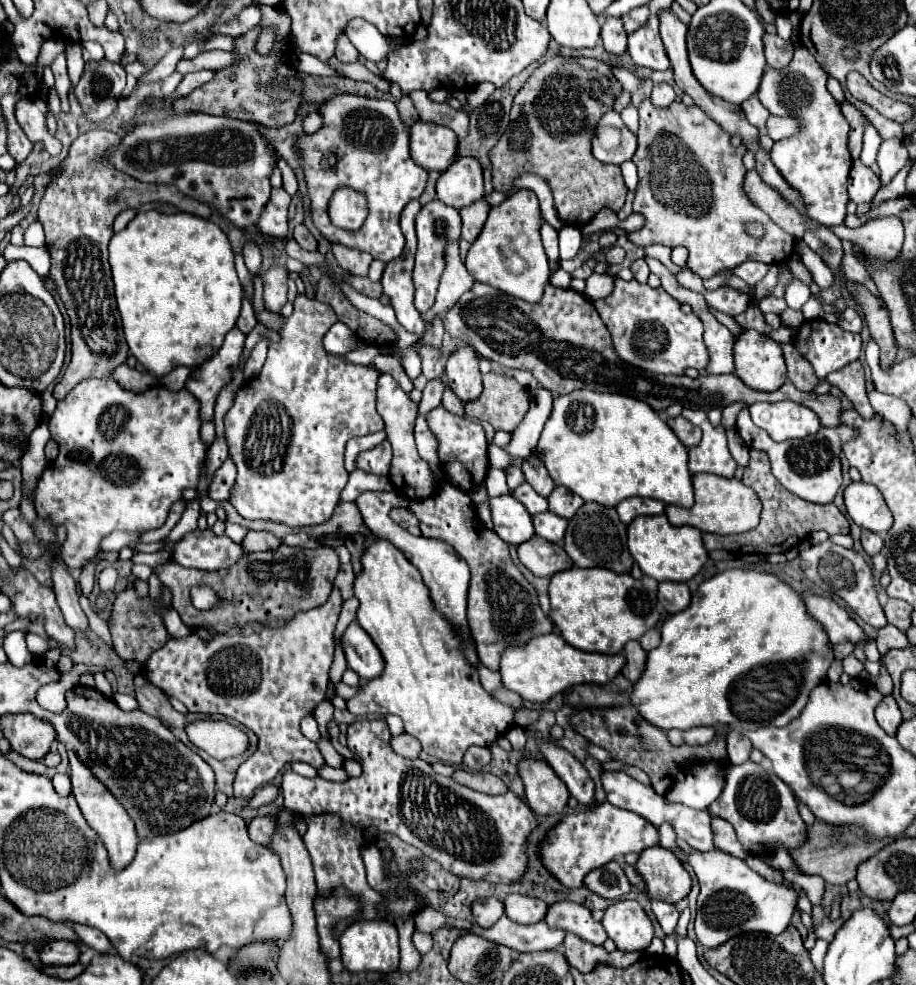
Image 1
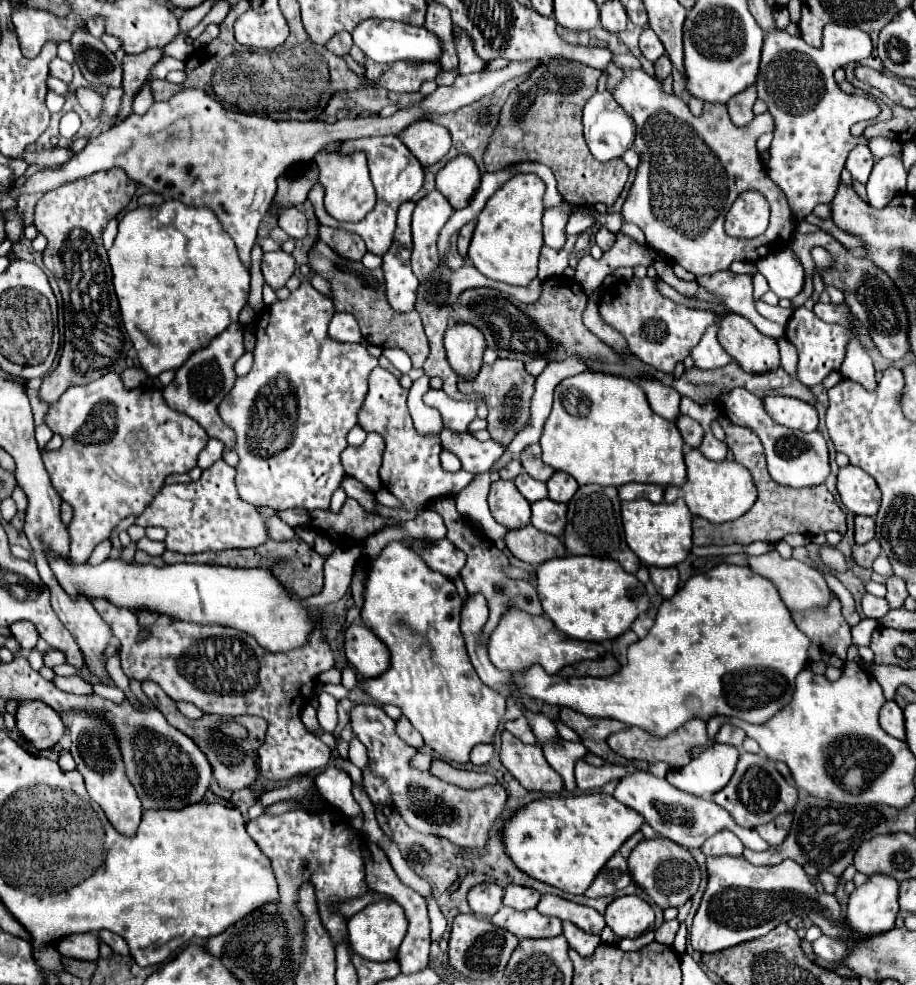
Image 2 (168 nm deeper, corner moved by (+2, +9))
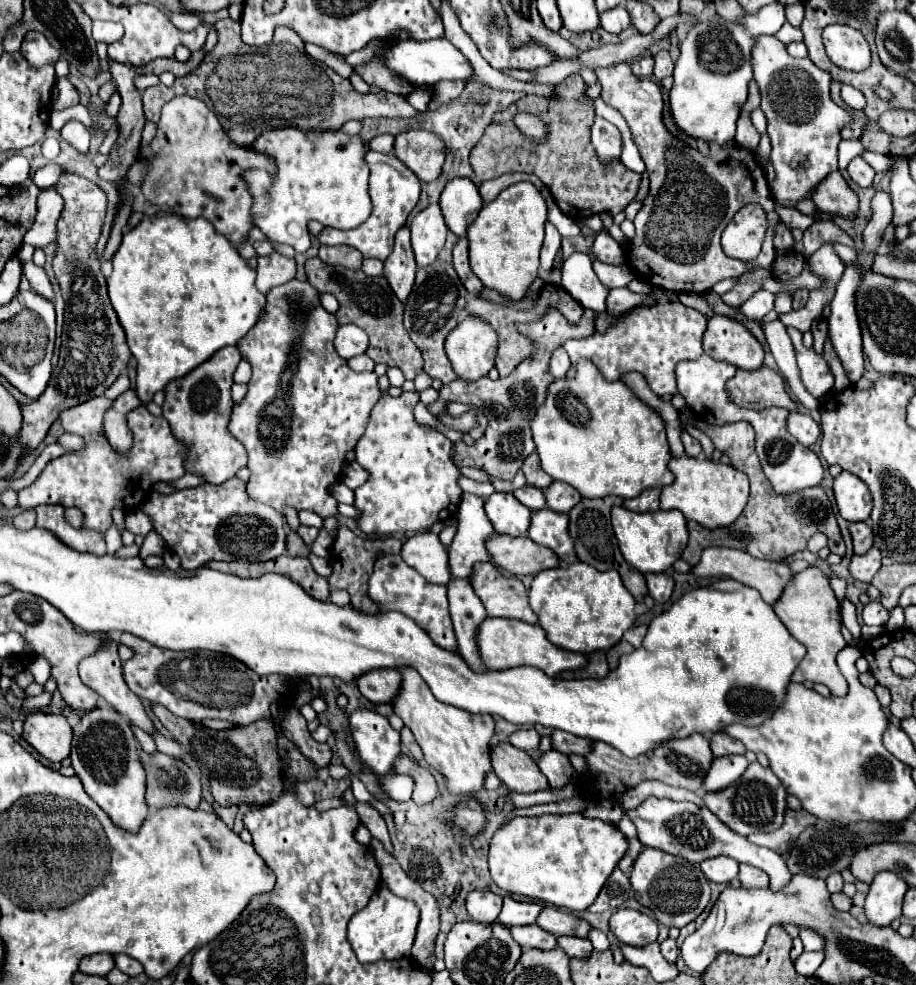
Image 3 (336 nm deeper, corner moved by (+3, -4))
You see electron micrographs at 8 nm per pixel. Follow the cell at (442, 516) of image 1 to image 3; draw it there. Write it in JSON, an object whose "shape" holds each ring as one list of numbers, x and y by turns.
{"shape":[[474,563,470,583,484,603,488,617,512,617,526,623,538,623,528,603,528,591,520,579,506,577,492,563]]}

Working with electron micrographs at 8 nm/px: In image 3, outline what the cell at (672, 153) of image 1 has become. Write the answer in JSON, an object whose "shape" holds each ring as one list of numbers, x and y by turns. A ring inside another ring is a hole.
{"shape":[[626,63,596,69,596,75,602,85,604,103,620,111,626,119,632,141,646,163,646,171,650,171,650,191,634,219,636,237,630,243,634,257,642,257,648,267,662,277,656,281,664,281,662,287,676,293,706,293,726,277,740,277,750,269,770,267,774,261,772,239,780,215,774,209,770,185,756,155,736,141,724,145,708,143,710,155,702,155,698,149,674,137,664,125,664,99,660,87,650,79,636,77],[748,203,762,205,768,218,762,251,752,265,726,257,720,247,724,227,734,213]]}

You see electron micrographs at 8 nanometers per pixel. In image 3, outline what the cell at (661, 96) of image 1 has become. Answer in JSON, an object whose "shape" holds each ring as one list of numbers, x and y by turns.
{"shape":[[660,51,658,55,654,55,656,59,656,67,654,67,654,75,658,81,662,81,664,77,670,77,672,75,672,69,674,69,674,61,670,57,668,51]]}

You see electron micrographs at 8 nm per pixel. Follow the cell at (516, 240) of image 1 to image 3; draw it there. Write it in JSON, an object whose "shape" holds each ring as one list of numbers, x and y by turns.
{"shape":[[528,181,506,187,492,203,486,203,468,227,470,265,478,279,510,299,522,299,538,277,538,253,544,239,546,201]]}

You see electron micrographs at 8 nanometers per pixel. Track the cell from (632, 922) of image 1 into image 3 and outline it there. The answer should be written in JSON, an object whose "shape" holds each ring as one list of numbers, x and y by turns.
{"shape":[[632,909,616,911,610,917,610,931,620,943,626,943,632,947,644,947,648,943,654,943,658,937,656,921]]}

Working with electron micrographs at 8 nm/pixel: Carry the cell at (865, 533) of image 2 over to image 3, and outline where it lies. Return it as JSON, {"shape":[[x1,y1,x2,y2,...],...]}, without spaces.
{"shape":[[850,523,850,533,854,539,854,553,864,555,872,547,872,529,866,523]]}

